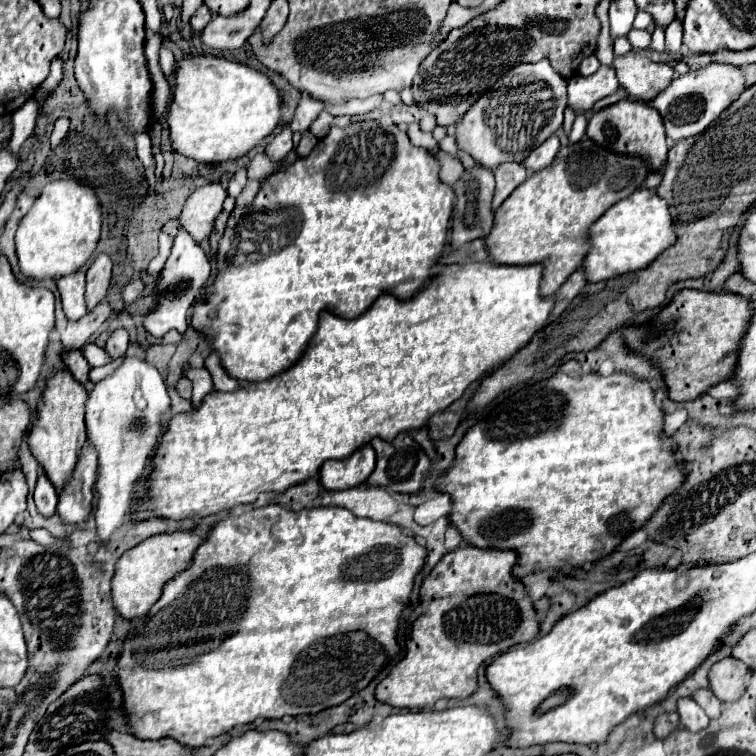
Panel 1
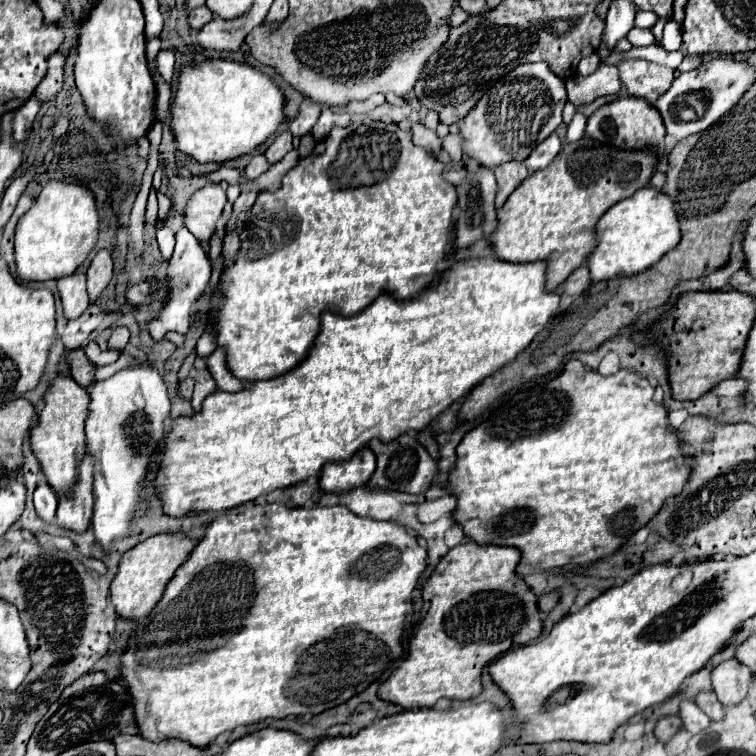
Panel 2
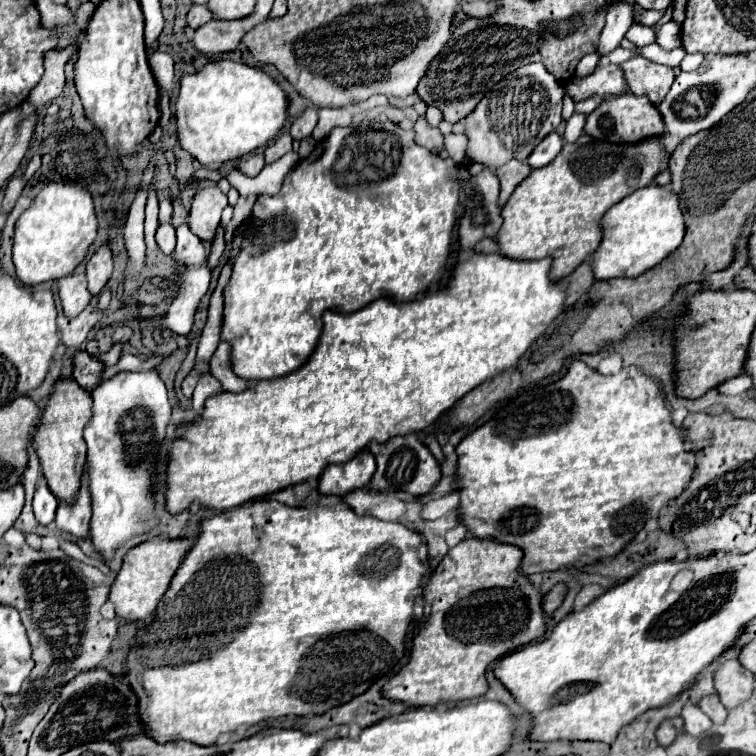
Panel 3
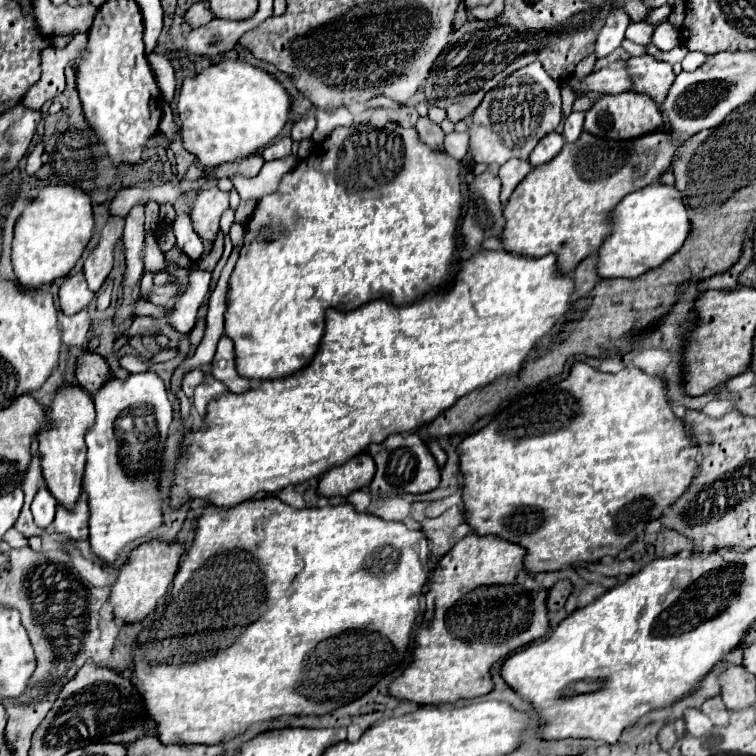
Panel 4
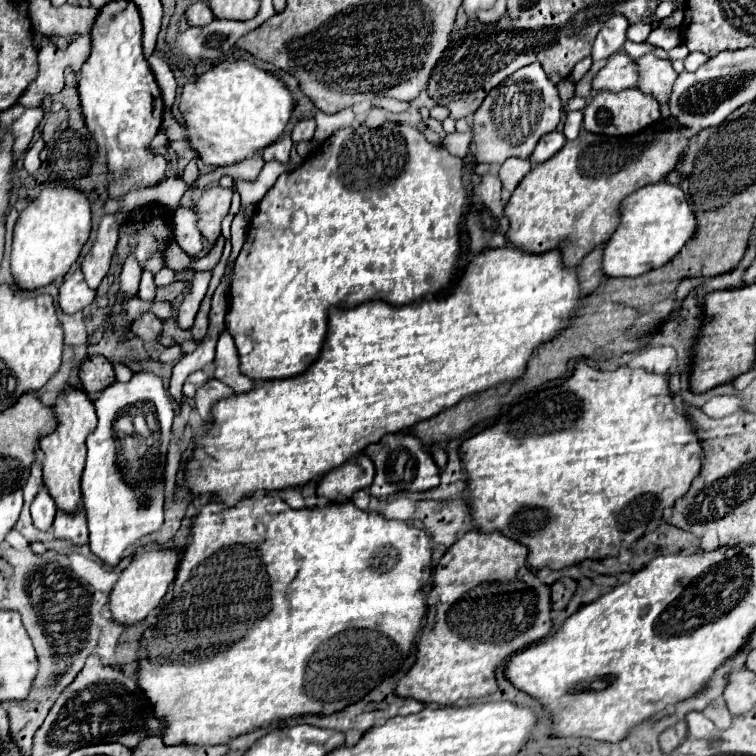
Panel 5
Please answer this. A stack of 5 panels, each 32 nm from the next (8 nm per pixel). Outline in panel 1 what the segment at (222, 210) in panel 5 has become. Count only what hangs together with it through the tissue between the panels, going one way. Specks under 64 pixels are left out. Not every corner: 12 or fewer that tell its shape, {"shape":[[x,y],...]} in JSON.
{"shape":[[218,182],[198,188],[180,214],[196,242],[206,240],[222,212]]}

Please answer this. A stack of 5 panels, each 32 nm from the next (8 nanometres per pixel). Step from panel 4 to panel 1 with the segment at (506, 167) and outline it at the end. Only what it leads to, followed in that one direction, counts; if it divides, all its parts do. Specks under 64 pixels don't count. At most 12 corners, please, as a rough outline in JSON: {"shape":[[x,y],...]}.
{"shape":[[506,162],[494,170],[500,204],[528,178],[520,162]]}

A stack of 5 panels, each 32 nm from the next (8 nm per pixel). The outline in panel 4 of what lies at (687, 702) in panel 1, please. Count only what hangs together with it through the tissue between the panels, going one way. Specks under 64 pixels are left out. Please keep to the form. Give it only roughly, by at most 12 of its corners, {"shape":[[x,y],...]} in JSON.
{"shape":[[694,708],[684,712],[686,730],[696,738],[714,728],[712,720]]}

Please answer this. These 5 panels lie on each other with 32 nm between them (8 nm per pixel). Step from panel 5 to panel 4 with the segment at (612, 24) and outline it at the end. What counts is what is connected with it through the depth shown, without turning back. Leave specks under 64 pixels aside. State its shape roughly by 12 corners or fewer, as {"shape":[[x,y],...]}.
{"shape":[[614,10],[598,34],[594,56],[620,48],[628,14]]}

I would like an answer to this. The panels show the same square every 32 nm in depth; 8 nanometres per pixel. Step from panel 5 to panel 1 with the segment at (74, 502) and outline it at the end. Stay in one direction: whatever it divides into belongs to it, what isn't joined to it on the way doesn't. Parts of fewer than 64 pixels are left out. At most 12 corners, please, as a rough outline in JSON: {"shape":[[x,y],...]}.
{"shape":[[48,380],[28,446],[60,492],[86,442],[88,392]]}

